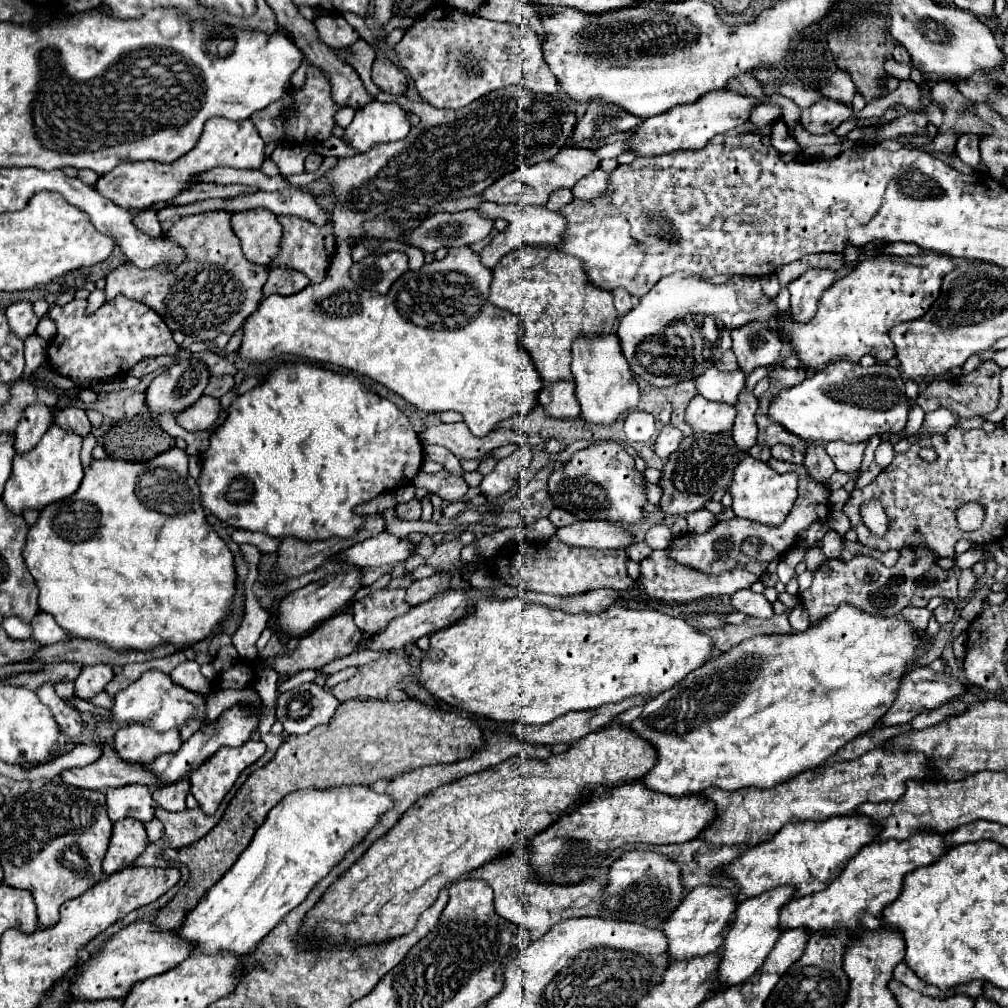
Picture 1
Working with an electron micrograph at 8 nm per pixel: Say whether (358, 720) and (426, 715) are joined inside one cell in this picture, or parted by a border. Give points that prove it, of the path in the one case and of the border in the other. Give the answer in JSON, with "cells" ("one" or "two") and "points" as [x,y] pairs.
{"cells":"one","points":[[392,723]]}

